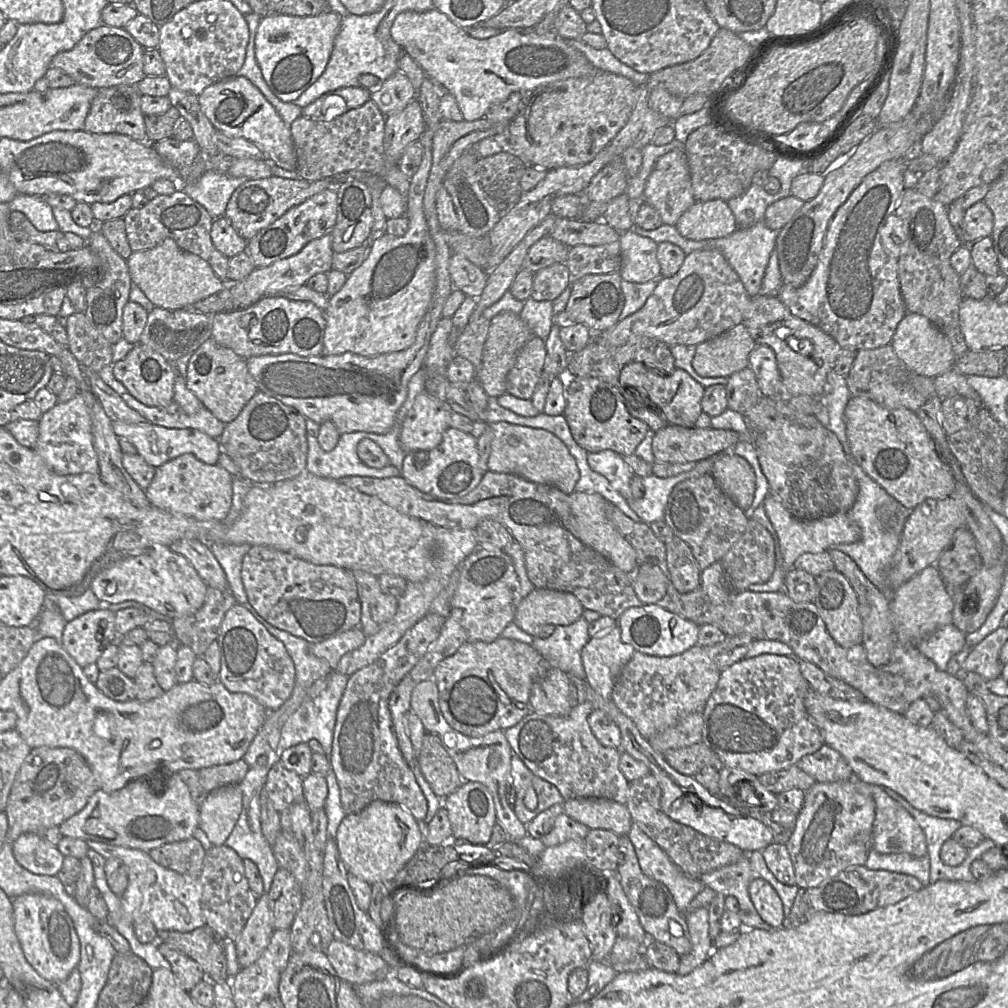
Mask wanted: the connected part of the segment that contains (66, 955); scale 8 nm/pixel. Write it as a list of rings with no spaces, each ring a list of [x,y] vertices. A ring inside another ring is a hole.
[[[28,893],[13,899],[14,930],[28,963],[45,980],[57,985],[76,969],[80,943],[63,905],[46,894]]]

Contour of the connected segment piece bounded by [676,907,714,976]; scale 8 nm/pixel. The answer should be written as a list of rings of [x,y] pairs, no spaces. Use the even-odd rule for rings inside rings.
[[[700,907],[686,913],[686,921],[692,948],[680,956],[679,975],[687,975],[700,966],[712,953],[714,946],[709,934],[708,907]]]

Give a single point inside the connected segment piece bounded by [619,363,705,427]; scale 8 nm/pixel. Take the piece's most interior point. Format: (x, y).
(677, 396)

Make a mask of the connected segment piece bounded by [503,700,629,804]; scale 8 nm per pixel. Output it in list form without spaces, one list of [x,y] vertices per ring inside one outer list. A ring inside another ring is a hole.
[[[585,700],[584,702],[580,702],[576,706],[574,706],[570,713],[565,717],[542,715],[535,712],[530,712],[516,725],[505,729],[503,731],[503,734],[505,735],[505,738],[507,739],[513,754],[516,755],[519,759],[521,759],[523,763],[527,766],[527,768],[529,768],[529,770],[531,770],[531,772],[534,775],[546,780],[547,782],[557,787],[565,801],[572,798],[598,797],[611,799],[620,804],[626,804],[629,782],[622,774],[622,772],[619,770],[621,749],[605,747],[602,744],[600,744],[598,740],[594,737],[588,724],[588,716],[593,710],[594,708],[592,704],[589,701]]]

